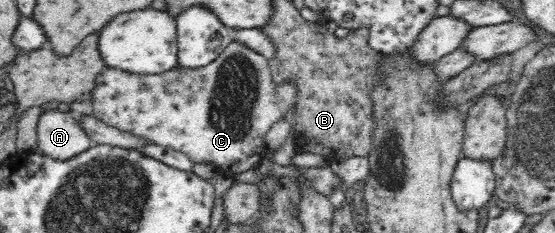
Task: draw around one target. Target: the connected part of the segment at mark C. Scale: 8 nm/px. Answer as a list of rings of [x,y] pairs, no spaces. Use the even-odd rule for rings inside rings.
[[[232,40],[225,47],[225,50],[219,54],[217,60],[205,66],[205,68],[199,68],[199,70],[179,70],[176,68],[159,76],[135,76],[127,72],[106,68],[103,74],[97,78],[97,88],[93,90],[92,102],[90,105],[94,108],[92,110],[93,114],[107,125],[117,128],[122,132],[129,132],[137,136],[138,139],[145,139],[145,142],[169,147],[173,150],[182,152],[189,157],[189,160],[191,160],[193,164],[210,164],[220,169],[222,174],[233,177],[236,174],[241,174],[242,172],[247,172],[247,170],[251,168],[257,167],[258,162],[265,157],[264,154],[267,152],[265,138],[268,131],[273,127],[273,124],[276,124],[280,118],[283,118],[285,114],[289,112],[291,106],[295,106],[296,104],[295,100],[291,98],[291,90],[289,90],[289,88],[279,88],[279,85],[273,83],[270,68],[271,63],[266,60],[265,57],[259,55],[259,53],[255,51],[251,51],[251,49],[247,48],[245,45]]]

